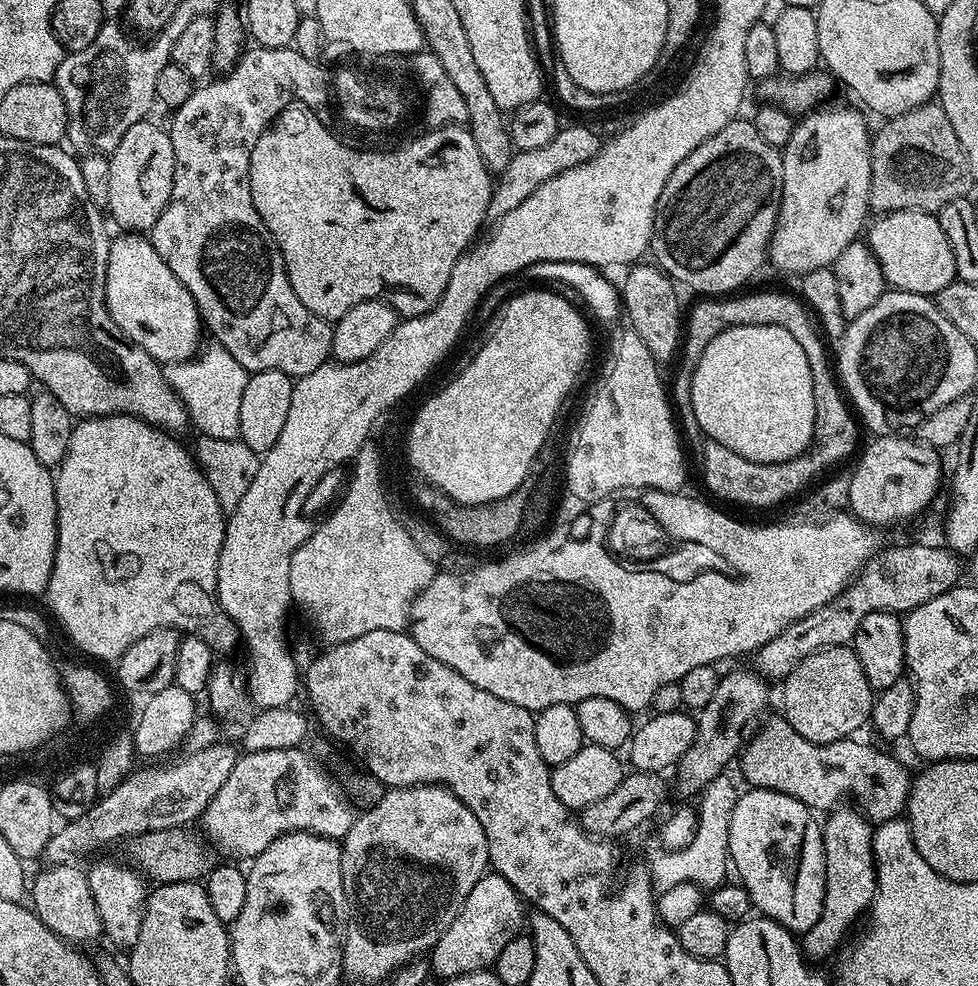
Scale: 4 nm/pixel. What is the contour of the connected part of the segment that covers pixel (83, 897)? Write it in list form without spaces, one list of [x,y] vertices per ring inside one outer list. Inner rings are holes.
[[[75,863],[54,864],[45,867],[45,872],[38,873],[36,881],[30,884],[30,907],[51,932],[73,945],[82,946],[80,944],[87,940],[101,939],[104,927],[98,906],[94,906],[94,894],[90,894],[87,871],[76,867],[80,866]]]

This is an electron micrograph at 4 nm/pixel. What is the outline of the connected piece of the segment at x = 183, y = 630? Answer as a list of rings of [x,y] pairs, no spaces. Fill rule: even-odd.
[[[89,416],[81,419],[70,434],[70,446],[66,458],[59,464],[55,473],[56,481],[56,553],[54,566],[48,579],[46,597],[52,603],[56,616],[68,636],[88,656],[96,660],[115,662],[127,648],[134,646],[138,638],[159,628],[174,628],[181,634],[197,636],[210,645],[213,653],[228,652],[235,644],[241,643],[240,631],[230,614],[221,612],[216,599],[216,571],[218,558],[224,541],[226,513],[218,506],[210,482],[206,482],[204,471],[196,463],[193,453],[179,444],[175,435],[162,428],[155,428],[141,420],[139,416]]]

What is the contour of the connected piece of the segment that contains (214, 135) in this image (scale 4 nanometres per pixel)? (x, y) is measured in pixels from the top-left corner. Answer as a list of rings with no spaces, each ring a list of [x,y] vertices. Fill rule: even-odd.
[[[252,46],[252,49],[250,48],[232,65],[227,74],[221,75],[224,76],[221,80],[209,79],[196,86],[190,94],[190,98],[187,98],[180,108],[171,113],[172,128],[167,129],[167,134],[172,140],[174,158],[176,159],[174,186],[166,210],[162,210],[158,222],[154,222],[154,226],[150,230],[150,239],[154,250],[158,250],[158,258],[162,258],[162,262],[166,262],[166,266],[170,266],[174,278],[178,278],[178,282],[182,282],[182,286],[186,286],[186,290],[190,290],[190,298],[194,298],[194,302],[198,306],[203,327],[207,331],[208,328],[212,331],[211,339],[215,343],[230,350],[230,354],[234,354],[234,358],[238,358],[238,362],[249,374],[262,370],[278,370],[285,372],[290,377],[299,378],[318,370],[323,364],[329,363],[332,355],[333,325],[320,316],[314,315],[310,310],[306,310],[306,306],[302,306],[302,302],[298,302],[298,294],[294,294],[294,290],[290,286],[290,278],[284,269],[284,259],[280,253],[280,247],[276,245],[276,240],[270,234],[270,230],[266,230],[258,210],[254,210],[254,198],[250,194],[248,171],[250,170],[250,154],[254,154],[254,146],[258,143],[258,138],[262,138],[262,134],[272,125],[272,121],[276,119],[282,109],[287,108],[293,102],[303,102],[317,113],[324,114],[328,108],[328,100],[330,104],[330,80],[328,76],[324,77],[323,70],[319,68],[321,65],[317,61],[302,58],[302,54],[298,54],[296,48],[291,46],[286,48]]]

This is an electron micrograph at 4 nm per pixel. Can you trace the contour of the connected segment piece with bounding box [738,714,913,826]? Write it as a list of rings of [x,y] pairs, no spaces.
[[[776,714],[773,720],[765,719],[752,739],[745,743],[738,757],[738,765],[740,764],[740,772],[744,775],[745,785],[786,794],[802,802],[816,814],[831,812],[841,802],[847,801],[844,799],[848,795],[852,795],[851,803],[863,812],[864,817],[873,825],[879,826],[887,820],[897,819],[907,809],[913,777],[910,772],[908,776],[907,770],[890,753],[856,739],[860,738],[815,744],[802,738],[802,734],[798,734],[798,730],[794,730],[794,726],[790,726],[790,722],[784,719],[783,715]]]

